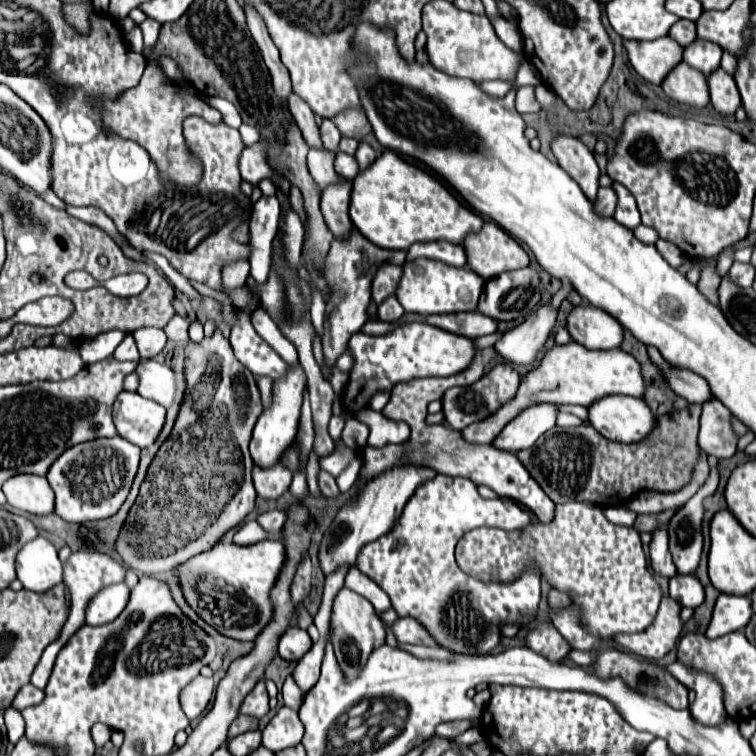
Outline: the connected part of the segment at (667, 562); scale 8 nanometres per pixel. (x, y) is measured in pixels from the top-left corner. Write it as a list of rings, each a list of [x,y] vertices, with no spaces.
[[[664,527],[654,531],[654,539],[650,543],[650,567],[656,575],[662,575],[666,579],[676,575],[676,567],[668,551],[668,533]]]

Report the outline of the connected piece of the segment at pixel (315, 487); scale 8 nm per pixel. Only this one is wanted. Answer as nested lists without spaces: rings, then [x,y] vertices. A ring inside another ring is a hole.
[[[311,449],[306,467],[306,472],[308,488],[313,496],[321,495],[321,491],[317,482],[318,471],[320,469],[318,460],[318,457],[316,457],[316,454]]]

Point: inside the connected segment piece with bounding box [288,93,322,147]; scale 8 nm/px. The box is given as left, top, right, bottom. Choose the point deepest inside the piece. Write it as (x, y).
(303, 115)

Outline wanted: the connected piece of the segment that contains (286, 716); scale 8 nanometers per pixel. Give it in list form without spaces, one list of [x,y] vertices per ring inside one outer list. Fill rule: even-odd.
[[[282,707],[264,727],[262,745],[276,753],[288,747],[296,747],[302,741],[302,735],[304,735],[304,725],[300,723],[298,713],[290,707]]]

